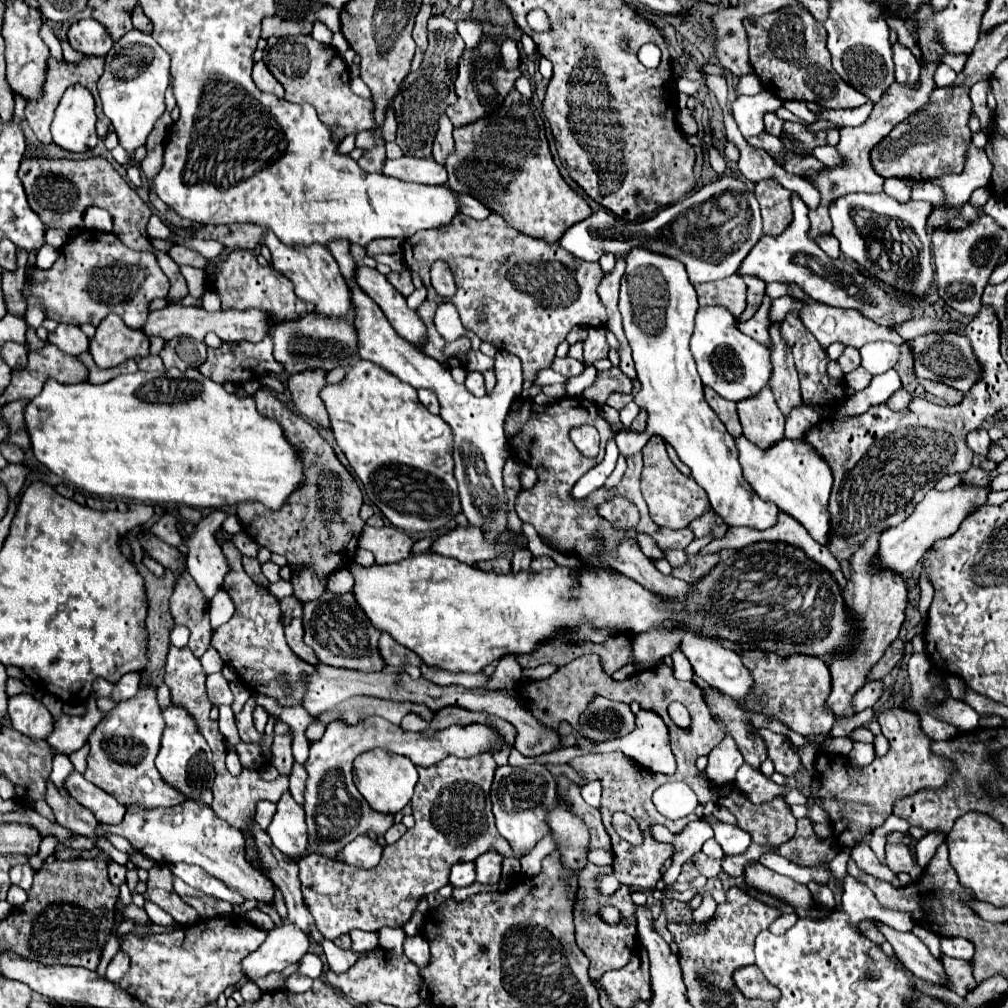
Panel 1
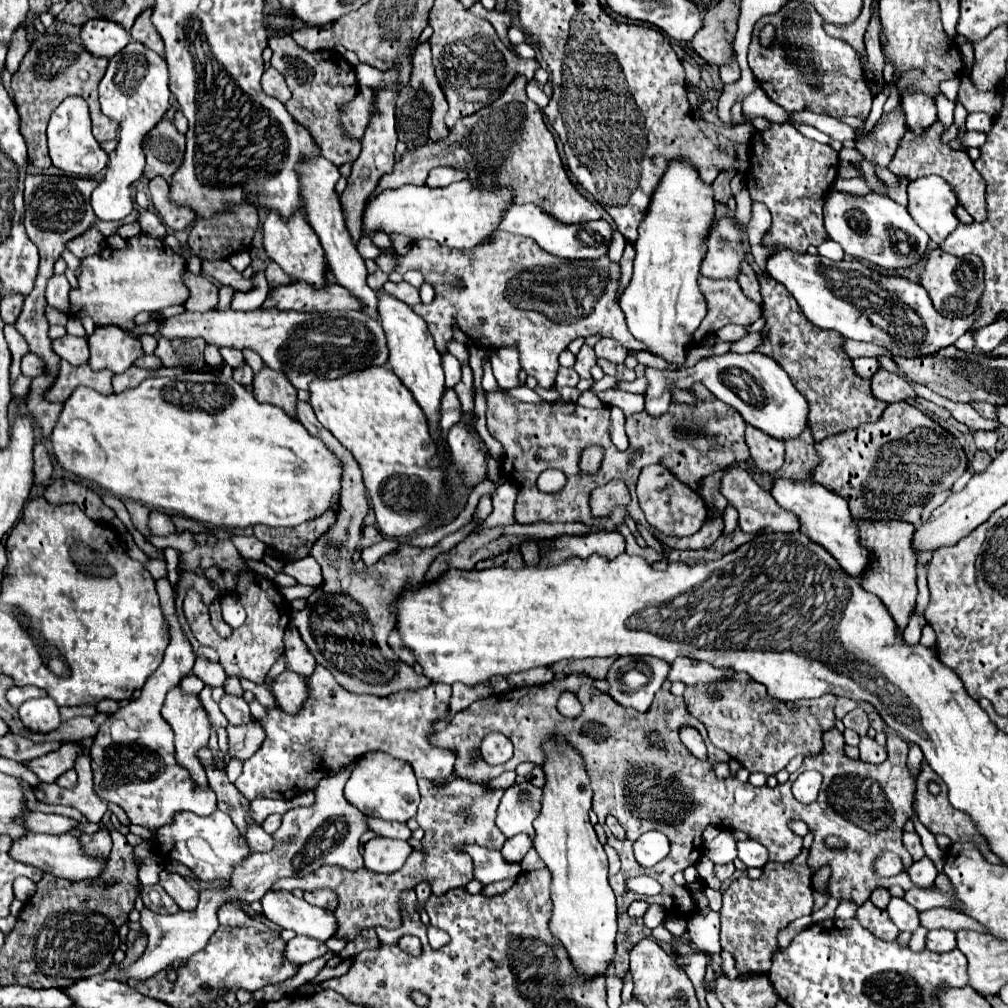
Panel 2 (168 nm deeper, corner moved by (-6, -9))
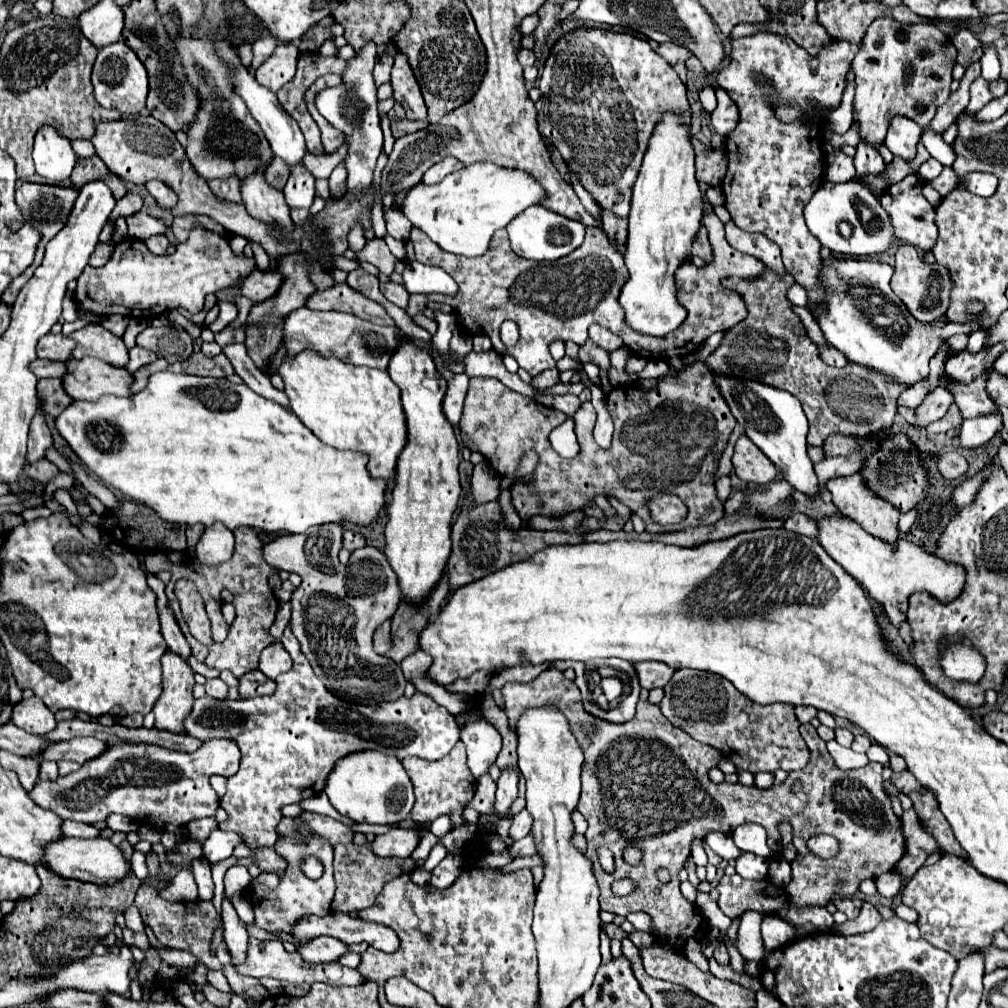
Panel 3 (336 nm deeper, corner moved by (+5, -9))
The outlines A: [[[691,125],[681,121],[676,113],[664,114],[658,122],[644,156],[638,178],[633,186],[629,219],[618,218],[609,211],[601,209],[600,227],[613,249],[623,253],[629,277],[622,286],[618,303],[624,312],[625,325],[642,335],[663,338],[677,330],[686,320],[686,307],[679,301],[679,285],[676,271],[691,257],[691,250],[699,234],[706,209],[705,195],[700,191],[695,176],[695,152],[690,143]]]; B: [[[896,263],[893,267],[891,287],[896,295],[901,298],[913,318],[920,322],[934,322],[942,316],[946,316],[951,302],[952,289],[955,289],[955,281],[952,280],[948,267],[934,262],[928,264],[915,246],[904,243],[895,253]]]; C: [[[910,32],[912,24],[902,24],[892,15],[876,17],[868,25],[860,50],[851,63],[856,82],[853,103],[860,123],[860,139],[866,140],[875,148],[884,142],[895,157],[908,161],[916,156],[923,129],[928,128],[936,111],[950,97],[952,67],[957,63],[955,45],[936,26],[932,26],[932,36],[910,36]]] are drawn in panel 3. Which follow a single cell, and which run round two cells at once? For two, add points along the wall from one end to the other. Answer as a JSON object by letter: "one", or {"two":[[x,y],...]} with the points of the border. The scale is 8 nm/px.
{"A":{"two":[[629,219],[626,236],[622,252]]},"B":"one","C":{"two":[[924,127],[907,115],[897,114],[888,123],[883,141]]}}

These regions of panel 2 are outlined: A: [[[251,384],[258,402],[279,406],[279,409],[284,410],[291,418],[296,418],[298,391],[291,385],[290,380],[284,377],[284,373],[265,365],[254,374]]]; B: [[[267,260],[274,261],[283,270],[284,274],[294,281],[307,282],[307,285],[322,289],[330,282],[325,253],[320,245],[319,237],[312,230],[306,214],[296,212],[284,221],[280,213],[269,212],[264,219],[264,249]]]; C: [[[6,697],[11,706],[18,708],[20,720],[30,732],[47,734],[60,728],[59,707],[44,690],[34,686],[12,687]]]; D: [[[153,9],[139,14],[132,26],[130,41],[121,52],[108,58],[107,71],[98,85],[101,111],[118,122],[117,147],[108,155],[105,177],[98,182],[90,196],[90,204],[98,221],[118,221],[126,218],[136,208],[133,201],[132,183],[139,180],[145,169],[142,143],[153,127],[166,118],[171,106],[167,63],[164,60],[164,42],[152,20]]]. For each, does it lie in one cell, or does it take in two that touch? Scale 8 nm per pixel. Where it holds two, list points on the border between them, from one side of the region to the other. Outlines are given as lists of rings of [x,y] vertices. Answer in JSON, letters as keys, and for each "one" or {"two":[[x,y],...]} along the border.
{"A":"one","B":"one","C":{"two":[[46,695],[29,698],[18,709]]},"D":{"two":[[131,39],[142,43],[163,57]]}}

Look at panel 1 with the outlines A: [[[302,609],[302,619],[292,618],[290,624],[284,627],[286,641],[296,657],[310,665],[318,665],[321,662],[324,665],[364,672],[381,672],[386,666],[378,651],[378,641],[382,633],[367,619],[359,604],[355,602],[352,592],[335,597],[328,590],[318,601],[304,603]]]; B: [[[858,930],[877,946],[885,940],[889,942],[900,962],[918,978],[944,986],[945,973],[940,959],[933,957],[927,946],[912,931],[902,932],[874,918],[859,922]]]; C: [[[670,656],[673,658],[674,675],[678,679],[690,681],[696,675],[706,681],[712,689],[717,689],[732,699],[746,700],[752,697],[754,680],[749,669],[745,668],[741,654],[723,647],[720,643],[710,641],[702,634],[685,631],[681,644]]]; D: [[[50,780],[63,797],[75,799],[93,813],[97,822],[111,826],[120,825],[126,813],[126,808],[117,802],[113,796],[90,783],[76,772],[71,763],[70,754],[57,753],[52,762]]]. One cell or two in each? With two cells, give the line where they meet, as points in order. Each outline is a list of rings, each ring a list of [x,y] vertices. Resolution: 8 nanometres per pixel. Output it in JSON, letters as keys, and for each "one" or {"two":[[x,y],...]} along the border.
{"A":{"two":[[302,619],[303,641],[320,661]]},"B":{"two":[[869,919],[869,922],[885,939]]},"C":{"two":[[679,646],[679,649],[689,661],[694,674]]},"D":{"two":[[75,772],[71,773],[64,780],[64,787],[70,795]]}}

